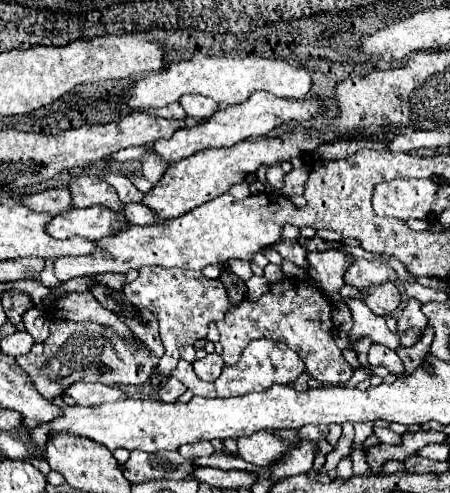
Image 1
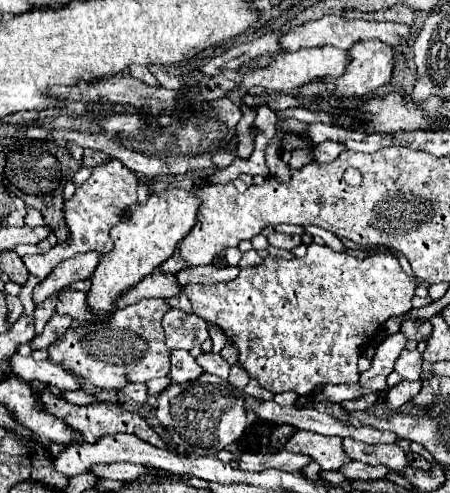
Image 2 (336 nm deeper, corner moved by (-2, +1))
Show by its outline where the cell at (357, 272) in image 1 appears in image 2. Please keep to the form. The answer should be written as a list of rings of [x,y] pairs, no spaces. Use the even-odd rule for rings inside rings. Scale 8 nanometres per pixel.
[[[312,243],[308,255],[302,259],[276,259],[274,263],[264,259],[260,267],[240,269],[234,281],[184,287],[194,313],[218,325],[238,347],[238,365],[244,367],[250,377],[256,377],[258,383],[272,393],[296,391],[298,395],[310,393],[316,385],[356,383],[360,377],[356,361],[368,345],[366,341],[388,317],[402,315],[412,309],[414,289],[414,277],[406,275],[398,259],[392,255],[372,255],[360,259],[350,253],[332,251],[330,247],[318,243]]]

